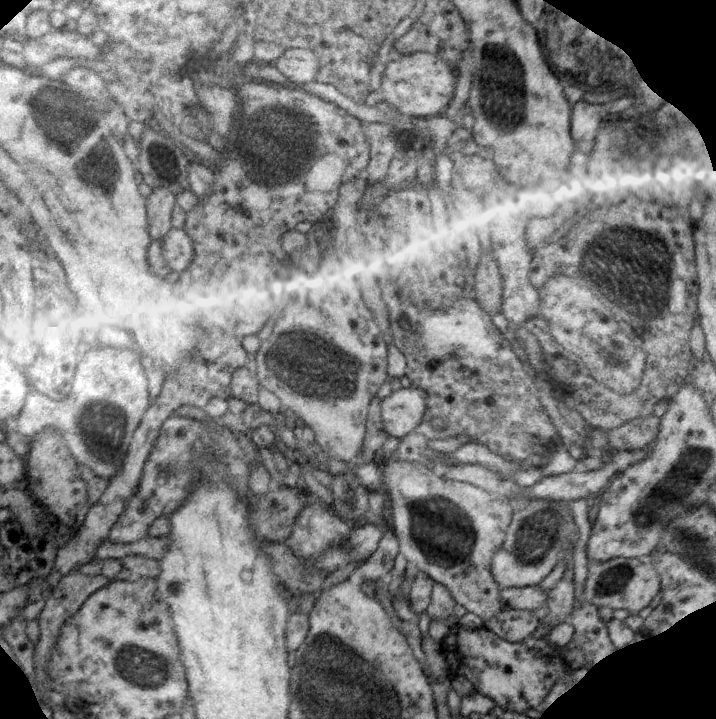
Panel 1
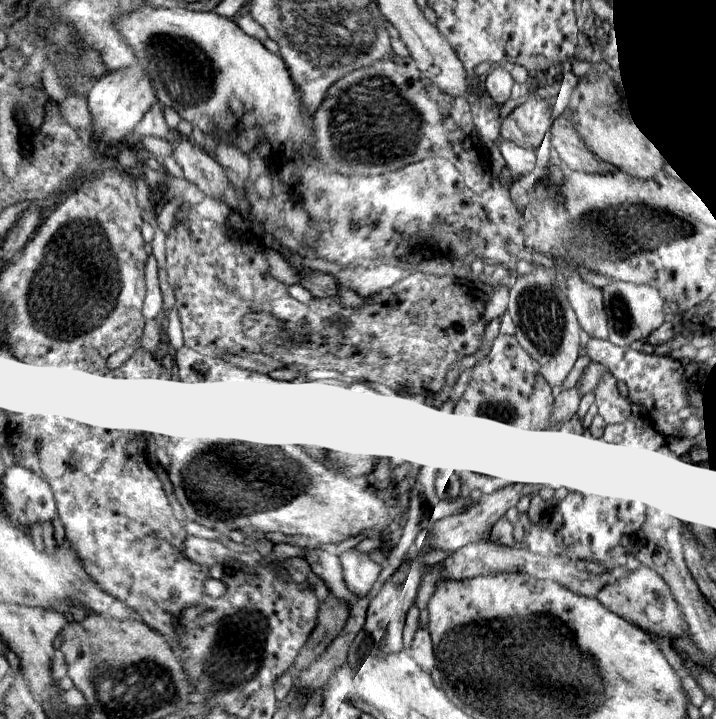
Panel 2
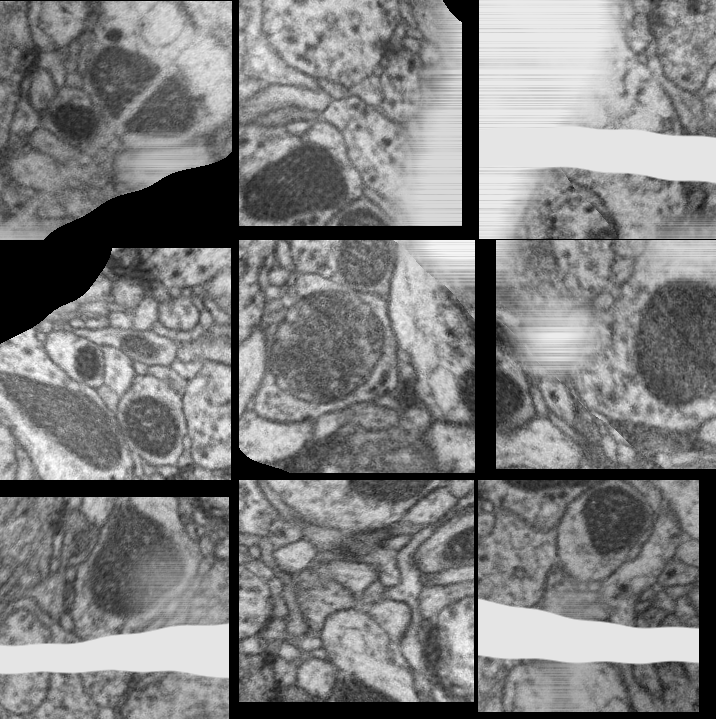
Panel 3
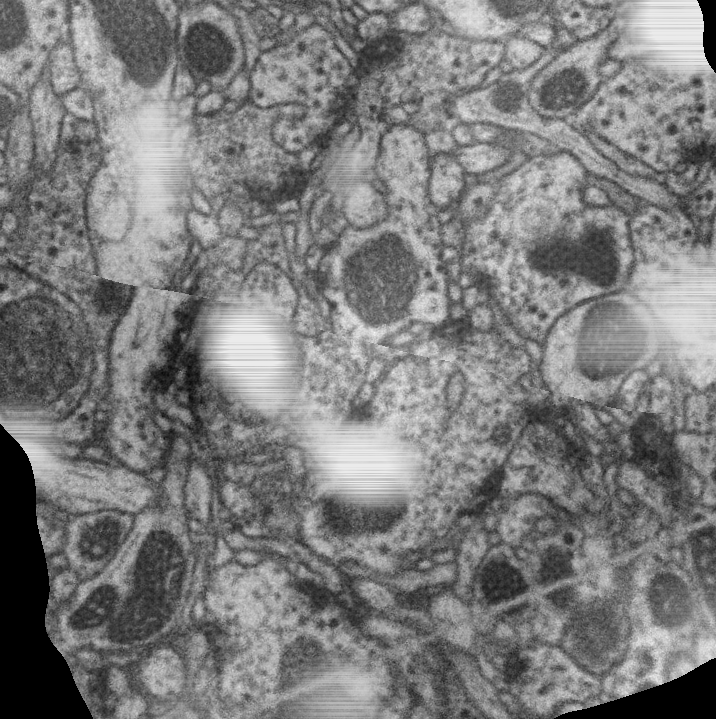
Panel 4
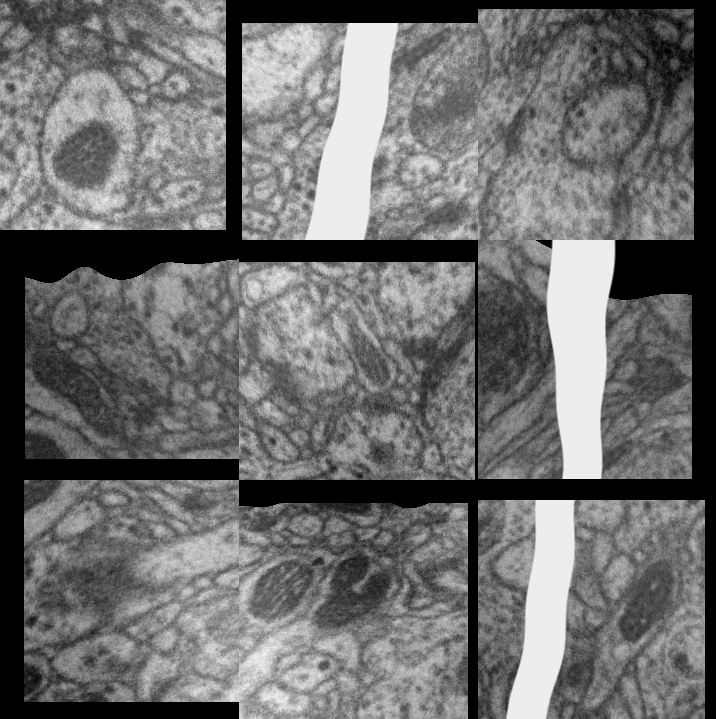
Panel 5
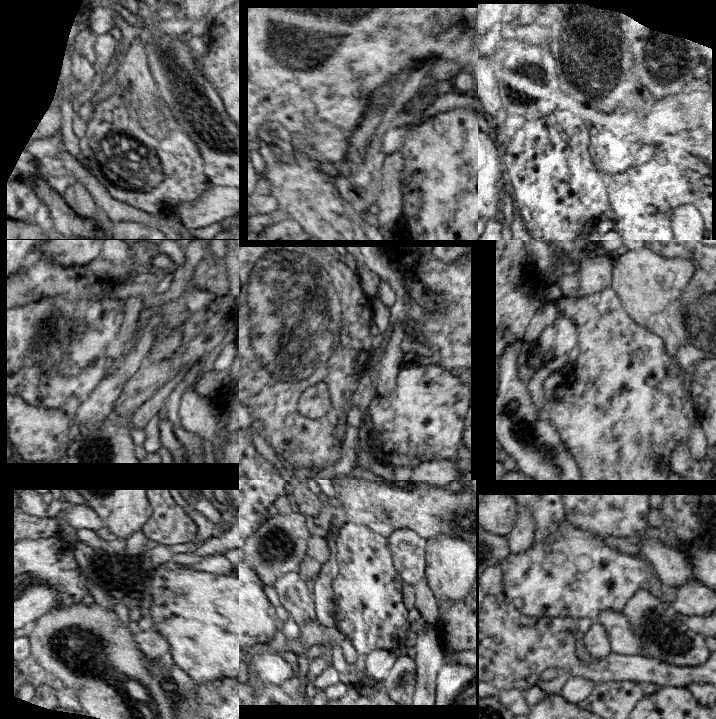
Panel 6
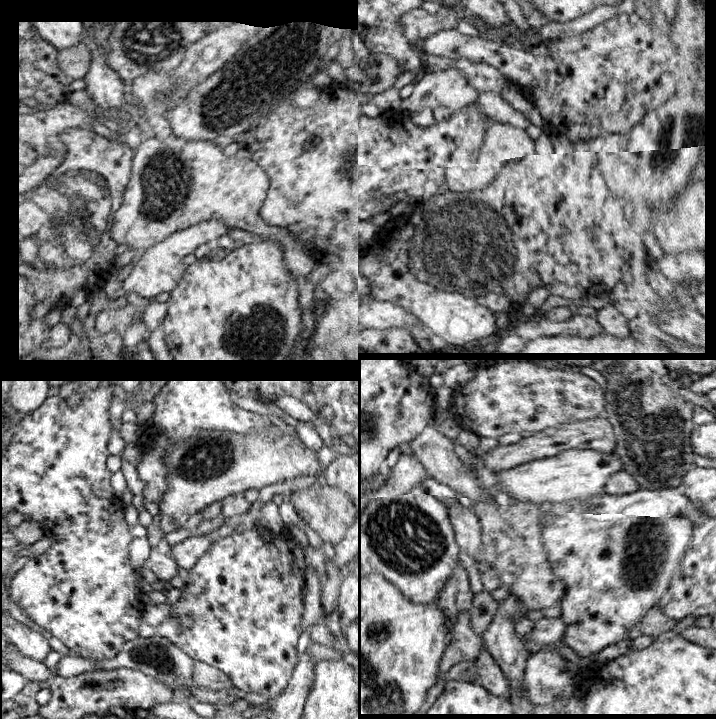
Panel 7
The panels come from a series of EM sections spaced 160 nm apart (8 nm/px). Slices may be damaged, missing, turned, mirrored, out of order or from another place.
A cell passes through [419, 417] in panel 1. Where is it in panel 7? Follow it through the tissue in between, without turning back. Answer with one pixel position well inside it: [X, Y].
[713, 441]

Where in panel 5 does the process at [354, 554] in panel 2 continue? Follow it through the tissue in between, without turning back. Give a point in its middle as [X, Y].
[619, 576]

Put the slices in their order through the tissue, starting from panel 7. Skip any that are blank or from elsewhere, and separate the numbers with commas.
7, 6, 5, 4, 3, 2, 1

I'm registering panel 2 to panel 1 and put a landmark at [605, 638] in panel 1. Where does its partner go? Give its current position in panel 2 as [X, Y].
[654, 364]

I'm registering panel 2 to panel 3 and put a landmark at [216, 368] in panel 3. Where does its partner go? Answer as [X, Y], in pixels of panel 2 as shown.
[539, 412]

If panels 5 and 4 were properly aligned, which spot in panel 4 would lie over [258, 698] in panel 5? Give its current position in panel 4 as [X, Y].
[197, 477]

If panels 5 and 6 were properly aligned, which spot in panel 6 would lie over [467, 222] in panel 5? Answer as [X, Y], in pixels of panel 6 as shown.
[394, 390]

